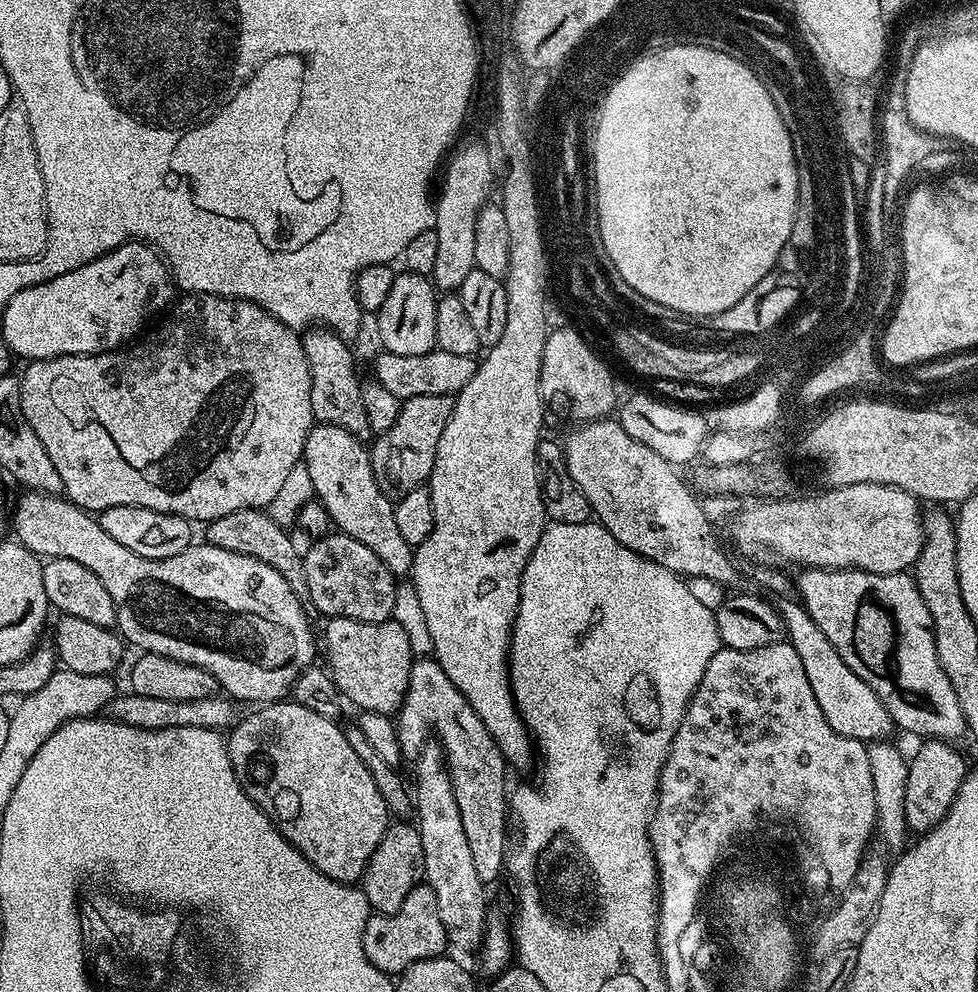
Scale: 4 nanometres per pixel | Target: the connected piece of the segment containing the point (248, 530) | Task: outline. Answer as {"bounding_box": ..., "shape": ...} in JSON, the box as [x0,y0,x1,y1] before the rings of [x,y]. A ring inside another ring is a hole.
{"bounding_box":[207,508,307,597],"shape":[[[259,508],[234,510],[234,514],[226,514],[222,518],[211,521],[207,528],[207,543],[222,546],[226,550],[234,550],[238,554],[246,554],[250,558],[258,558],[258,562],[266,562],[266,566],[274,566],[274,570],[278,570],[278,574],[282,574],[282,578],[290,582],[296,596],[307,597],[304,557],[301,549],[296,549],[295,542],[288,537],[289,533],[279,528],[269,518],[267,511]]]}

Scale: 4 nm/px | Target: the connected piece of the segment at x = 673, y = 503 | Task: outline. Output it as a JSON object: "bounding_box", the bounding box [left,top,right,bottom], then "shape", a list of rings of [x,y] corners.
{"bounding_box":[562,419,738,584],"shape":[[[619,419],[589,420],[573,428],[576,429],[562,440],[570,478],[574,478],[578,490],[582,490],[582,494],[587,498],[595,519],[604,525],[607,532],[614,534],[617,542],[648,560],[658,562],[658,566],[666,566],[666,570],[675,572],[678,576],[705,576],[716,584],[737,582],[738,575],[733,558],[720,549],[720,544],[716,541],[717,529],[703,513],[697,493],[691,487],[688,489],[683,478],[676,473],[679,472],[677,465],[662,458],[662,454],[654,454],[650,446],[634,442],[634,438],[626,434]]]}

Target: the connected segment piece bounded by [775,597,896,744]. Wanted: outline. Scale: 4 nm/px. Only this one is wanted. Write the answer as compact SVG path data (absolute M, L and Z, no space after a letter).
M779 597L775 605L776 611L785 622L788 643L794 646L798 658L802 661L802 668L806 678L809 679L810 688L827 724L844 737L852 737L865 744L889 739L891 737L889 735L896 728L889 711L882 706L881 699L874 694L874 690L846 666L846 662L842 661L842 656L838 654L834 644L819 629L818 624L810 617L804 606L795 599L783 597Z

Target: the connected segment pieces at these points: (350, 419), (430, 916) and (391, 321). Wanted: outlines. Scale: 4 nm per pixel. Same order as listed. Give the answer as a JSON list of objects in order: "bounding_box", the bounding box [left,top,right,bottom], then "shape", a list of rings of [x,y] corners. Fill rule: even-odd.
[{"bounding_box":[303,326,374,442],"shape":[[[313,326],[303,333],[304,353],[308,355],[308,369],[310,370],[310,410],[313,421],[321,424],[337,424],[342,426],[357,439],[368,442],[374,433],[370,422],[366,418],[366,406],[362,406],[362,380],[356,377],[356,360],[348,349],[349,341],[343,336],[337,336],[330,328]]]},{"bounding_box":[362,882,448,974],"shape":[[[426,882],[414,886],[414,890],[406,894],[406,902],[402,902],[394,914],[369,915],[362,934],[362,950],[366,950],[366,958],[370,958],[378,970],[389,974],[405,972],[414,966],[414,962],[445,955],[448,947],[448,935],[442,926],[442,918],[438,918],[438,898],[434,898],[434,890]]]},{"bounding_box":[375,270,437,355],"shape":[[[407,270],[401,271],[394,278],[394,286],[390,286],[390,294],[386,302],[382,302],[375,317],[376,328],[380,331],[383,351],[400,355],[426,354],[436,348],[434,325],[436,320],[437,289],[431,279],[419,276]]]}]

